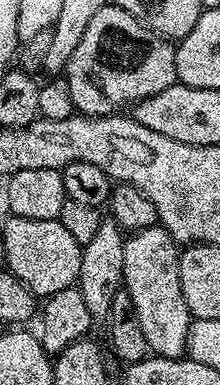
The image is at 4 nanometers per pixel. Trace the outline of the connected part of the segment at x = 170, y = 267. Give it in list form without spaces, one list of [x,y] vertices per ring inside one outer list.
[[[159,223],[138,230],[124,242],[122,288],[130,295],[130,303],[134,303],[134,315],[138,315],[149,350],[157,357],[182,357],[188,352],[188,332],[194,318],[186,307],[186,299],[182,299],[182,283],[178,279],[180,254],[177,241]]]

